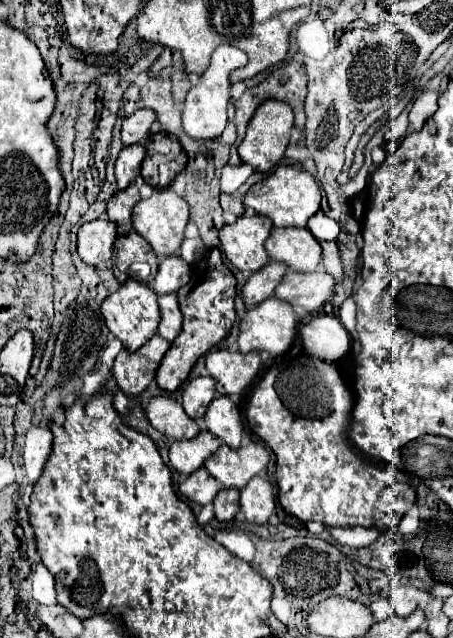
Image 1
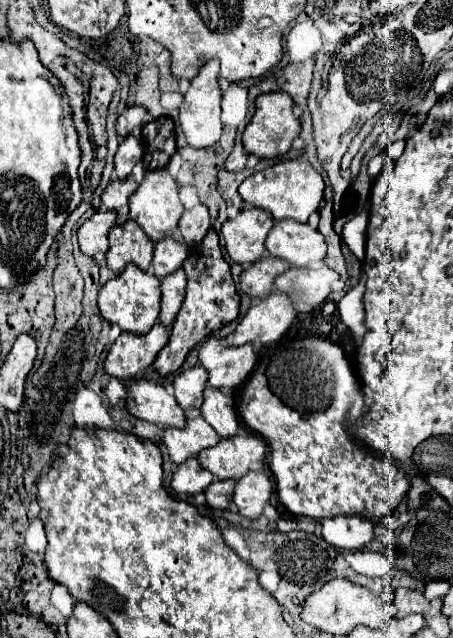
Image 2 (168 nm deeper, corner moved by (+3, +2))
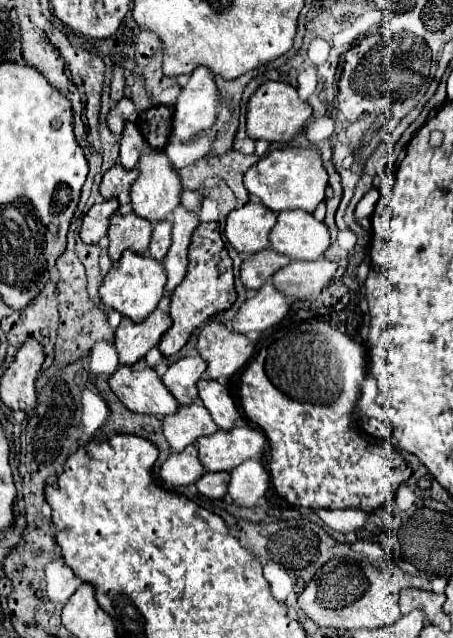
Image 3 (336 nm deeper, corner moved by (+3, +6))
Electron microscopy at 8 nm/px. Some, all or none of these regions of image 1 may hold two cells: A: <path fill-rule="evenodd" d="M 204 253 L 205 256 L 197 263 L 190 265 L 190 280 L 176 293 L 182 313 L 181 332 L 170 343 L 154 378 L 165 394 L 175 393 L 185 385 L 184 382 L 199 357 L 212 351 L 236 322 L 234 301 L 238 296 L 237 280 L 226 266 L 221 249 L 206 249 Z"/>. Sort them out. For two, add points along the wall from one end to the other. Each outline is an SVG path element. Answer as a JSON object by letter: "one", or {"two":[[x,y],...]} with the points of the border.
{"A":"one"}

